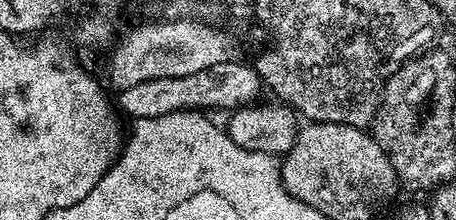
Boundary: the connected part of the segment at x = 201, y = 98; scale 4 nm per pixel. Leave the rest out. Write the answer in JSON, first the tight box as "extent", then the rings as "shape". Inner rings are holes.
{"extent":[116,59,262,119],"shape":[[[231,59],[224,63],[216,63],[216,67],[196,71],[192,75],[180,75],[172,79],[148,79],[148,83],[136,83],[136,87],[121,90],[117,94],[116,101],[121,112],[123,114],[126,112],[130,119],[159,117],[169,113],[178,113],[182,109],[233,111],[251,104],[257,98],[254,96],[257,95],[258,89],[262,88],[262,79],[258,76],[258,70],[253,64],[245,65],[242,61]]]}

